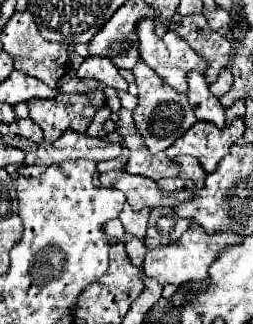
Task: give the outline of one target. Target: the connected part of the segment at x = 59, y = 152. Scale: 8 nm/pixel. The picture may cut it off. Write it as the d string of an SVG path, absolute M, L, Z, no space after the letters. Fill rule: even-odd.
M65 132L59 140L53 144L41 142L37 148L37 162L33 166L25 168L25 174L41 172L45 166L57 162L57 160L67 160L67 158L87 158L93 162L101 160L111 160L121 154L121 146L115 142L109 142L105 138L91 138L79 132Z

